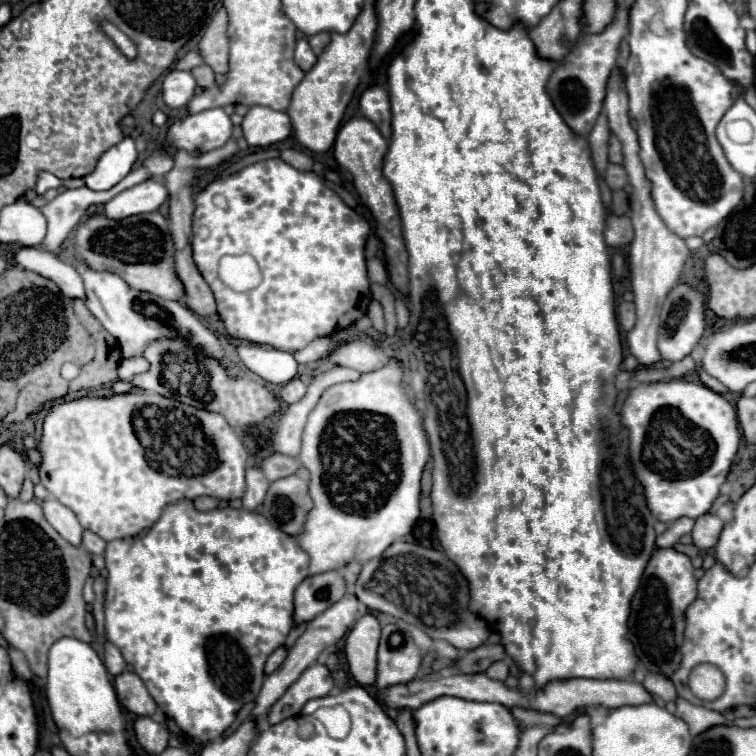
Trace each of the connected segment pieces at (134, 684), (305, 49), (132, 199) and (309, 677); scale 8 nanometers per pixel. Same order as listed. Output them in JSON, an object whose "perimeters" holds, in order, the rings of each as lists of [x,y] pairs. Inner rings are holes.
{"perimeters":[[[[132,671],[120,673],[114,679],[114,689],[116,689],[120,703],[128,711],[132,711],[136,715],[154,715],[156,713],[156,703],[136,673],[132,673]]],[[[300,39],[300,41],[296,43],[294,61],[296,61],[296,65],[298,65],[302,71],[308,71],[308,69],[316,63],[316,55],[312,53],[312,49],[310,49],[310,45],[308,45],[306,39]]],[[[144,181],[140,185],[134,185],[132,189],[126,189],[112,197],[104,205],[104,215],[112,217],[114,221],[120,221],[124,217],[140,215],[140,213],[152,213],[158,211],[158,207],[166,201],[168,191],[162,181]]],[[[312,665],[308,667],[300,679],[296,683],[292,683],[286,693],[270,707],[268,711],[268,723],[276,725],[288,717],[294,717],[302,711],[302,707],[310,701],[310,699],[318,699],[318,697],[326,697],[328,693],[332,693],[334,689],[334,681],[330,671],[324,665]]]]}

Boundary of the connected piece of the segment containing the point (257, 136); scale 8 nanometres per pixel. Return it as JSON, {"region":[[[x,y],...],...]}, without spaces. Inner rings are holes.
{"region":[[[254,105],[242,121],[242,131],[252,147],[268,147],[284,141],[292,133],[290,117],[284,111]]]}

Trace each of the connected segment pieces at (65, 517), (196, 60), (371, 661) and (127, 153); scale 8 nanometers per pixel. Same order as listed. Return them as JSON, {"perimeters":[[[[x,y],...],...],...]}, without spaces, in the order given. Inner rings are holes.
{"perimeters":[[[[44,499],[42,503],[42,511],[44,511],[44,517],[46,521],[72,545],[80,545],[80,537],[82,537],[82,527],[76,519],[76,515],[66,507],[62,505],[60,501],[56,499]]],[[[188,51],[188,53],[176,63],[176,67],[178,67],[178,69],[184,69],[184,71],[192,71],[194,67],[200,67],[200,65],[204,65],[204,59],[200,57],[198,51]]],[[[364,615],[348,633],[346,661],[352,677],[364,685],[376,685],[376,655],[380,643],[380,623],[374,615]]],[[[124,137],[118,145],[110,147],[98,161],[96,169],[84,177],[86,187],[94,191],[104,191],[116,185],[122,177],[126,177],[138,157],[136,145],[132,137]]]]}

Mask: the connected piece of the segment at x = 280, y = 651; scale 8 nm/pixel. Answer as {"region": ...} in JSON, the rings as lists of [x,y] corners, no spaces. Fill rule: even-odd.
{"region":[[[280,645],[270,657],[268,657],[268,661],[266,661],[266,667],[264,667],[264,671],[266,671],[266,675],[270,675],[270,673],[274,673],[280,665],[282,665],[282,659],[288,655],[288,647],[286,645]]]}

